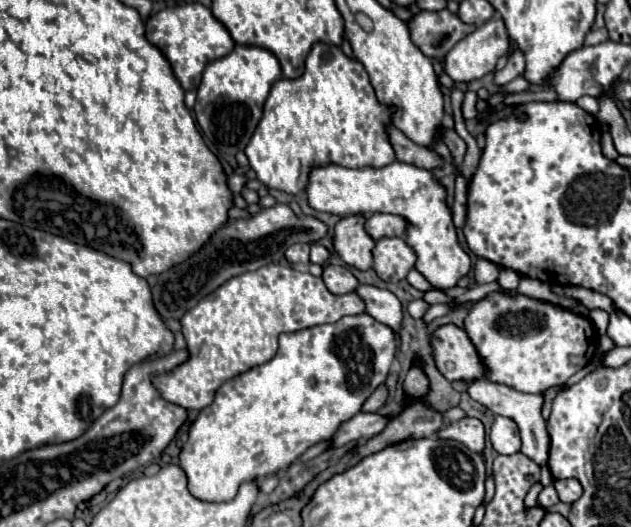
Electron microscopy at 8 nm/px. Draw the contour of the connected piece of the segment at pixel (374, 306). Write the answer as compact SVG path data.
M360 285L356 293L366 303L366 313L372 315L376 321L392 327L394 335L400 337L400 323L402 323L402 303L392 295L388 289L378 289L370 285Z

